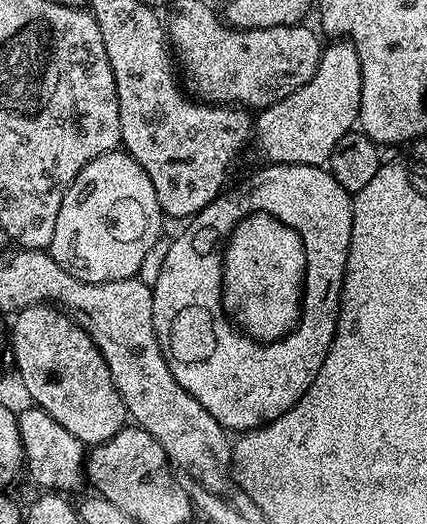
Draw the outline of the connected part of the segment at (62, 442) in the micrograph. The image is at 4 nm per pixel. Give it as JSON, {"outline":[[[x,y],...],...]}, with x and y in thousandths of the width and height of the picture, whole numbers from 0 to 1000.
{"outline":[[[66,773],[66,779],[42,792],[42,819],[56,851],[56,882],[61,899],[75,905],[75,914],[89,927],[122,941],[162,941],[176,929],[201,922],[201,853],[164,819],[155,819],[117,788],[96,777]]]}

